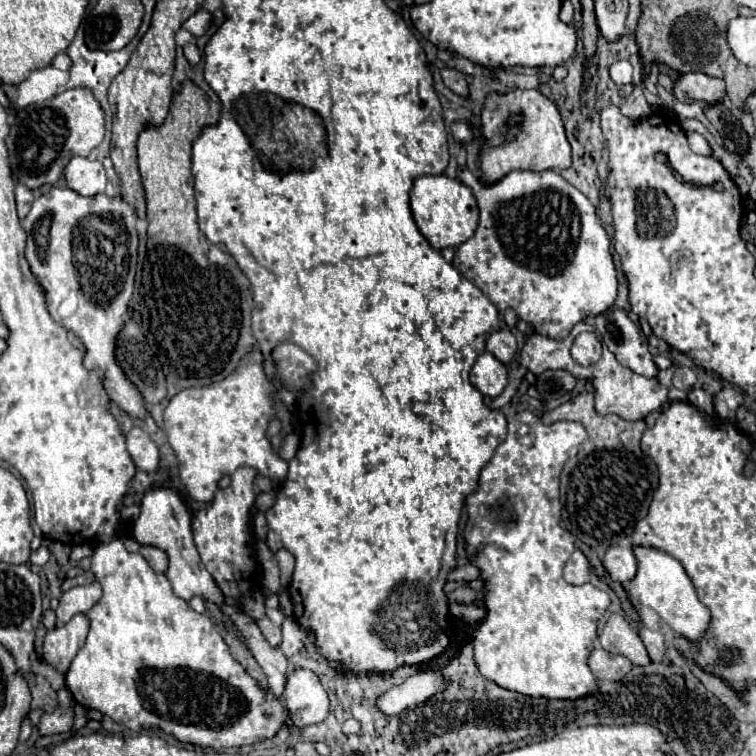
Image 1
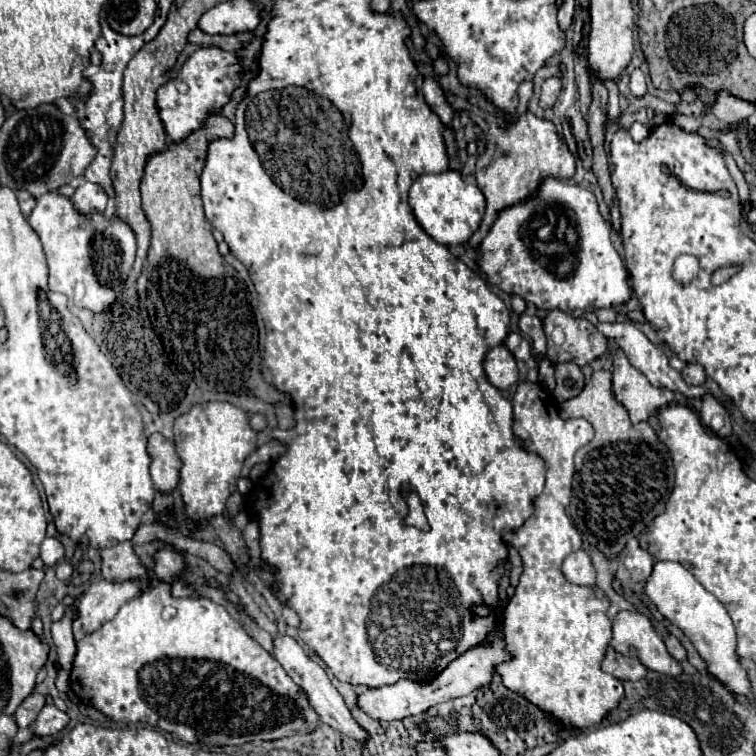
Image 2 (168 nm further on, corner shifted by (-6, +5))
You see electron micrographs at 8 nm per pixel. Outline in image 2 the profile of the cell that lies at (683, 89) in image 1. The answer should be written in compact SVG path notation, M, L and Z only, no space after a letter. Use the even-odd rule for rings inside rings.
M719 90L717 100L705 106L705 114L701 116L701 120L703 120L703 126L711 130L737 128L753 112L755 112L755 104L737 98L727 90Z

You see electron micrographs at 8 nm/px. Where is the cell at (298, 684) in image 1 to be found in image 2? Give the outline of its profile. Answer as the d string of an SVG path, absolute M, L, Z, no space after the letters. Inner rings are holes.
M279 634L279 636L273 640L273 644L275 644L275 648L273 648L275 660L285 668L285 672L293 678L293 682L307 694L307 700L309 700L311 708L317 712L319 722L329 724L331 728L335 728L335 730L339 730L339 732L343 732L343 734L347 734L347 736L353 736L353 738L357 738L357 740L363 740L367 734L365 734L365 732L355 724L355 720L351 718L351 712L349 712L349 708L345 706L341 694L339 694L337 688L329 682L325 670L305 654L305 650L297 644L297 640Z

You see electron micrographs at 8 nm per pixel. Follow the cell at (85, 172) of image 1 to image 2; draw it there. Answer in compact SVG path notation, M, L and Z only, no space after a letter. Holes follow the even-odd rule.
M83 182L83 184L77 186L77 190L75 190L71 200L75 202L75 208L79 212L91 212L91 210L103 212L105 204L107 204L107 192L103 190L101 184Z

